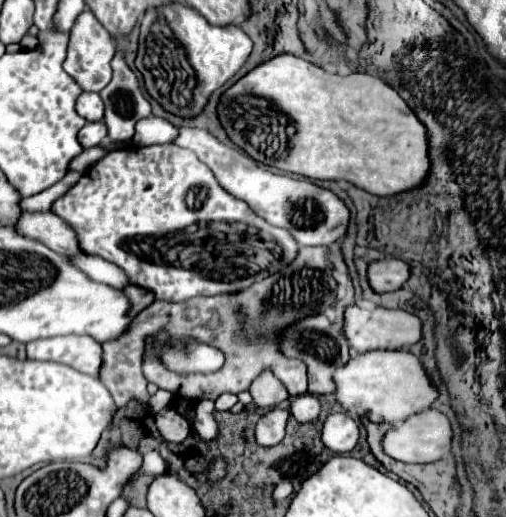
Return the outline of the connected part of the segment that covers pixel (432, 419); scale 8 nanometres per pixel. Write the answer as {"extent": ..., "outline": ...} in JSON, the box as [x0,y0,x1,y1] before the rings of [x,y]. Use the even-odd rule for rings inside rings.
{"extent":[384,409,452,463],"outline":[[[428,409],[422,411],[410,419],[406,419],[404,423],[394,425],[386,437],[384,437],[384,451],[404,463],[432,463],[432,461],[440,461],[442,457],[446,457],[450,453],[452,447],[452,427],[450,427],[450,419],[436,411],[436,409]],[[426,437],[428,437],[428,445],[426,445]]]}

